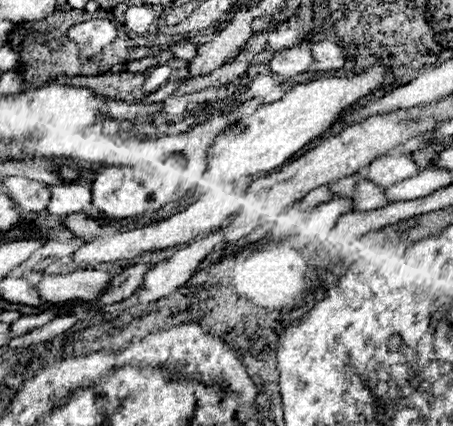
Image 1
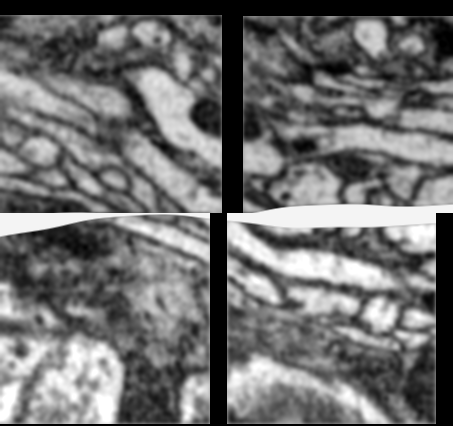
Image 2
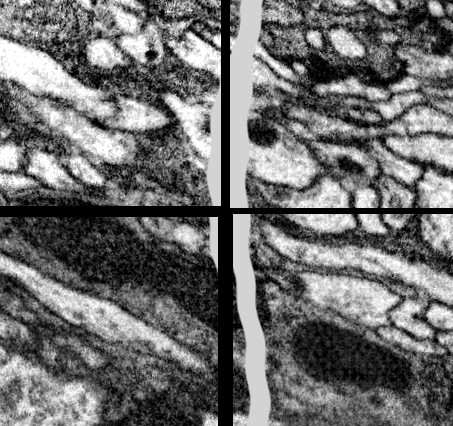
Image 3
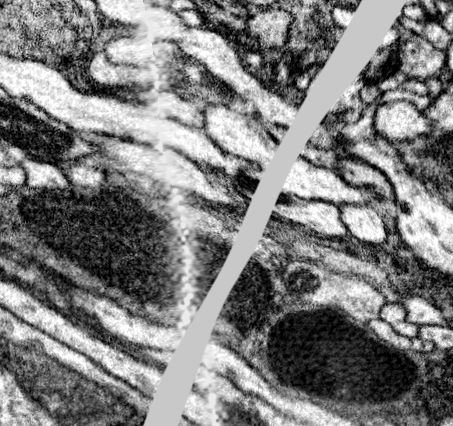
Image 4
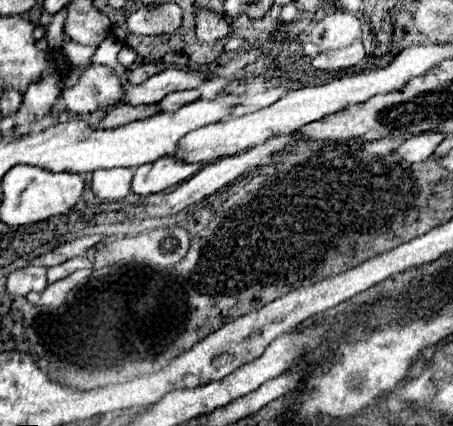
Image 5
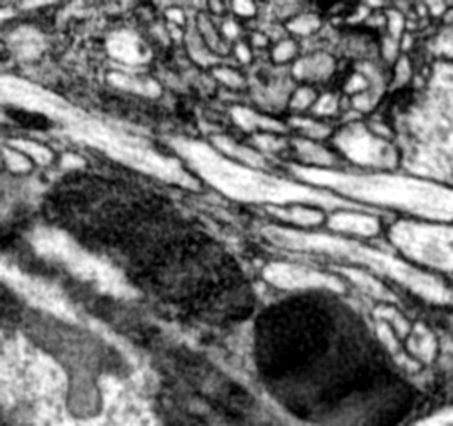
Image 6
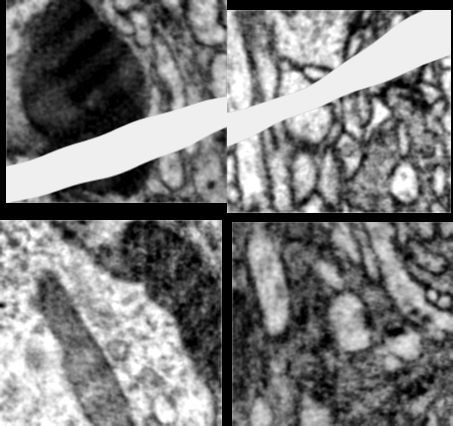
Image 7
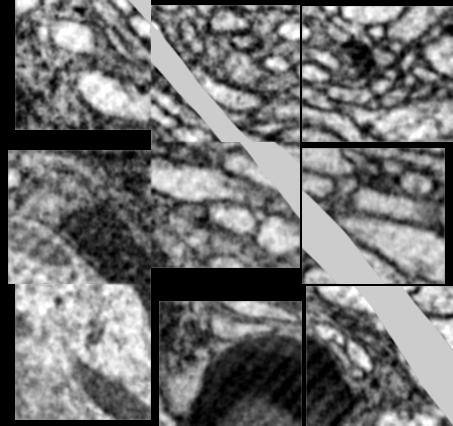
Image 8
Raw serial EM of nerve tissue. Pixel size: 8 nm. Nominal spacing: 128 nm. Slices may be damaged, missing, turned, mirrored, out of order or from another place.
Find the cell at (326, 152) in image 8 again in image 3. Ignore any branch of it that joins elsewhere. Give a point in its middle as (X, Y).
(421, 120)

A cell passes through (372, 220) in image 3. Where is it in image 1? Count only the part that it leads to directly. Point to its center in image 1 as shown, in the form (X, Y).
(64, 200)

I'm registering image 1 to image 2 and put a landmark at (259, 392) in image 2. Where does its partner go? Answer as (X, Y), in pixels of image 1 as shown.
(157, 391)

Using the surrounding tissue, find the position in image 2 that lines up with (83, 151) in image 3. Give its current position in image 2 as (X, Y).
(97, 147)

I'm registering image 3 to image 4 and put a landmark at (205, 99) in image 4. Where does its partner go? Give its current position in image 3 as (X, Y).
(196, 109)

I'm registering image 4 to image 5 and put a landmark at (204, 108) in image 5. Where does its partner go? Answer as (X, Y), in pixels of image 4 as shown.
(252, 135)

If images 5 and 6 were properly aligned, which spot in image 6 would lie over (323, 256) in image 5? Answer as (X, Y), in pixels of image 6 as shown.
(130, 284)

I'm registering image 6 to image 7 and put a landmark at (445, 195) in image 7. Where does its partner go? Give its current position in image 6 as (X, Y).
(272, 9)

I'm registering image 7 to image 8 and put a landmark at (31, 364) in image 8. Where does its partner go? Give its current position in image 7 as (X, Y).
(60, 366)

